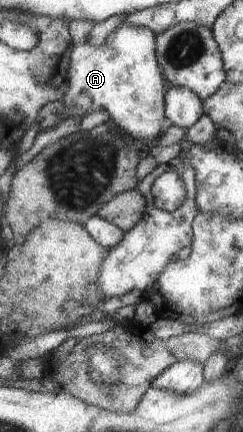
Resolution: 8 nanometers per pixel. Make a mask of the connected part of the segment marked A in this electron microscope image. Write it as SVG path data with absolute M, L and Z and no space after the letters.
M72 21L70 24L75 49L71 56L70 86L64 97L65 105L76 118L106 110L109 119L122 132L139 138L150 150L158 144L170 124L165 107L169 85L158 60L158 35L149 28L122 24L99 47L88 46L86 38L94 24L88 21Z

